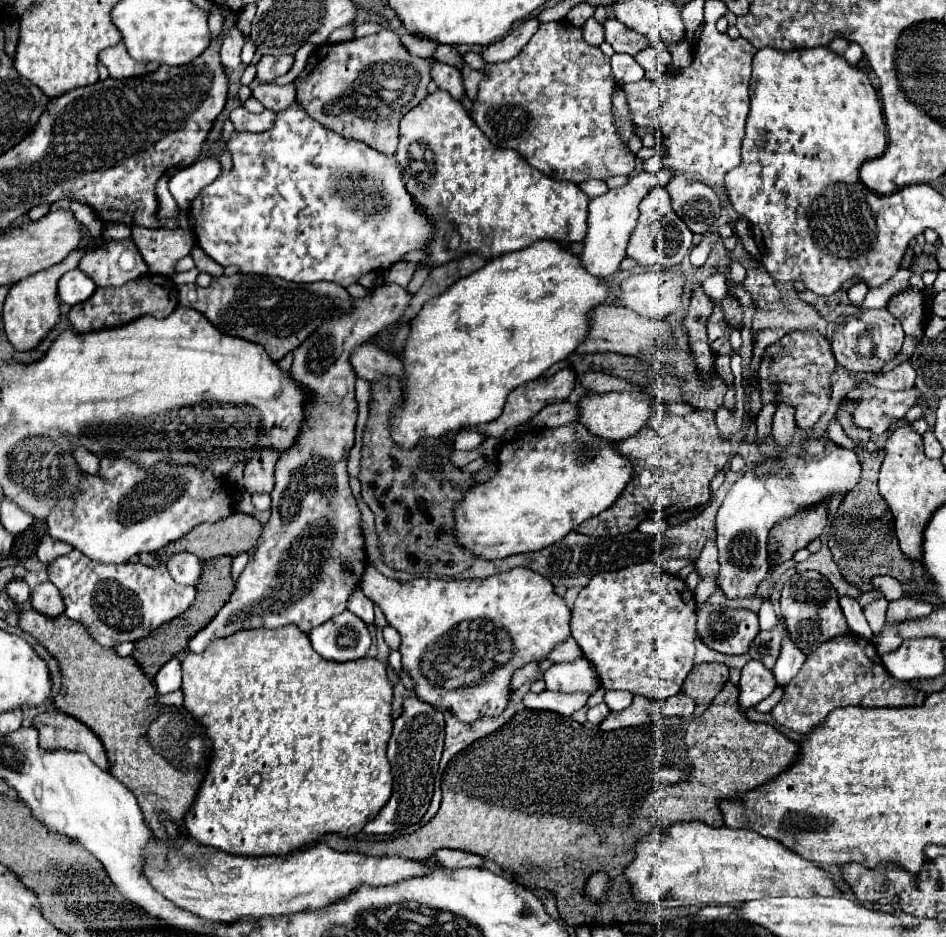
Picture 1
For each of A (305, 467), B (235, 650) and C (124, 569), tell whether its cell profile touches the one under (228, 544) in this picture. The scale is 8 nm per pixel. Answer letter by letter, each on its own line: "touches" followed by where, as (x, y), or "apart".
A: touches (257, 541)
B: apart
C: touches (149, 565)

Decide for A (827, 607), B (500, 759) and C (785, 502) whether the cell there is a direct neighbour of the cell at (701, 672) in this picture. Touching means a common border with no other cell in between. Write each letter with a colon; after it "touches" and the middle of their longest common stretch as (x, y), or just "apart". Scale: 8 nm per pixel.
A: apart
B: touches (711, 701)
C: apart

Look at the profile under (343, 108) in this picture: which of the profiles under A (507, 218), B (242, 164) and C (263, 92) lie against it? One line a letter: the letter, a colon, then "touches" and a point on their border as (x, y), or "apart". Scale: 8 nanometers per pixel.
A: touches (402, 118)
B: touches (339, 133)
C: touches (295, 91)

